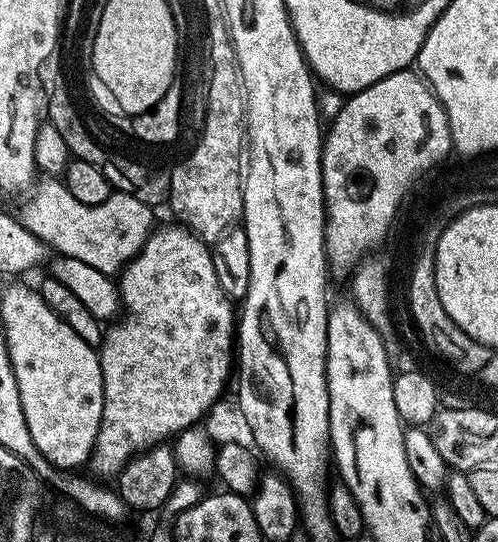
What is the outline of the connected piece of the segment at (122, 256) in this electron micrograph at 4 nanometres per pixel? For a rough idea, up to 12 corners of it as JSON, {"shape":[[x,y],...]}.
{"shape":[[58,177],[23,203],[23,225],[59,256],[111,277],[137,255],[155,212],[114,191],[84,205]]}

